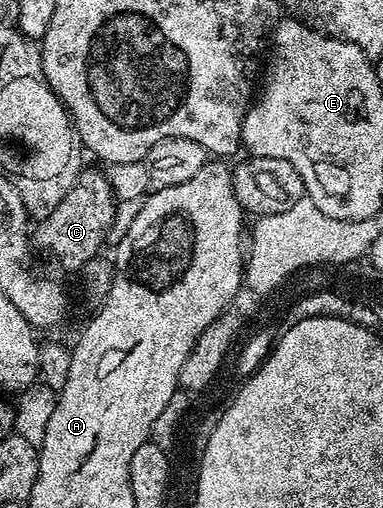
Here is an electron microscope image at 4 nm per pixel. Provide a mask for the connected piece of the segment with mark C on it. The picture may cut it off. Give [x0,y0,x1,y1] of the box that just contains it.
[30,169,117,273]

